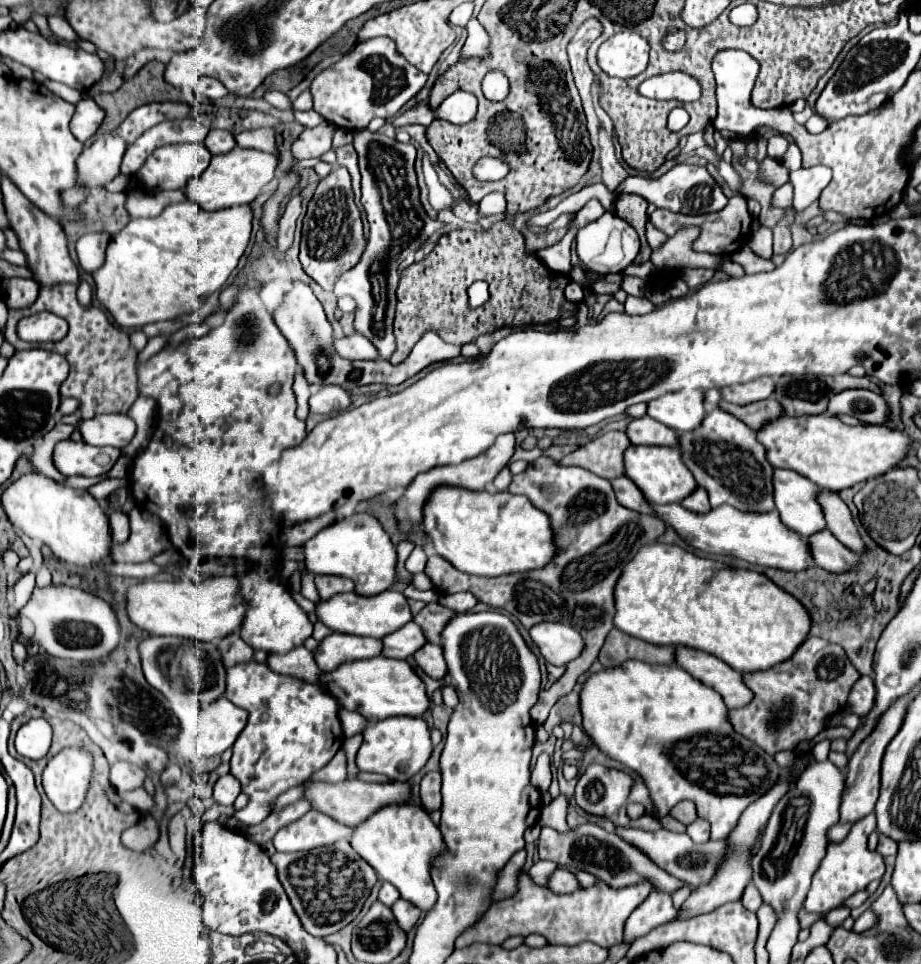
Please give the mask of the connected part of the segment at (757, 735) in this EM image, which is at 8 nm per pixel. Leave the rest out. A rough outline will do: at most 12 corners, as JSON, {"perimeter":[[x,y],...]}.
{"perimeter":[[809,636],[789,660],[745,672],[729,710],[769,754],[793,750],[845,710],[861,674]]}

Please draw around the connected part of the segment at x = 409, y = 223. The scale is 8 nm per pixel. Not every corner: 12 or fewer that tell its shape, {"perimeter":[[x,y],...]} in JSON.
{"perimeter":[[357,130],[371,234],[337,280],[355,330],[389,360],[399,264],[441,224],[419,202],[417,150]]}

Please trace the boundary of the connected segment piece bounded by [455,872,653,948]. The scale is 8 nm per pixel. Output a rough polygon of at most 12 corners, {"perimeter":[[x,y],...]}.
{"perimeter":[[527,872],[457,938],[501,944],[541,934],[549,944],[623,942],[649,882],[597,880],[553,894]]}

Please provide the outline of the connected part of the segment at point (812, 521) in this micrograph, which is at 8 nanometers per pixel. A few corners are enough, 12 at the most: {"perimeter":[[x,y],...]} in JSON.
{"perimeter":[[793,470],[773,472],[781,522],[807,538],[825,528],[819,486]]}

